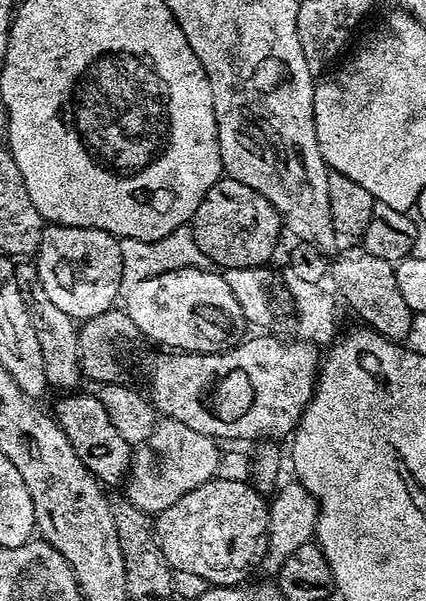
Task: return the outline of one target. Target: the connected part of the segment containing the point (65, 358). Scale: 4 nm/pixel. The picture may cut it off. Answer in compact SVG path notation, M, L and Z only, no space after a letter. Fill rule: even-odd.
M20 262L16 265L18 274L18 290L22 294L22 302L26 302L26 310L30 310L30 322L34 322L34 335L38 338L38 346L42 349L42 359L46 366L46 378L53 389L76 390L81 387L80 370L80 330L77 321L70 314L64 313L46 294L40 281L35 263Z

